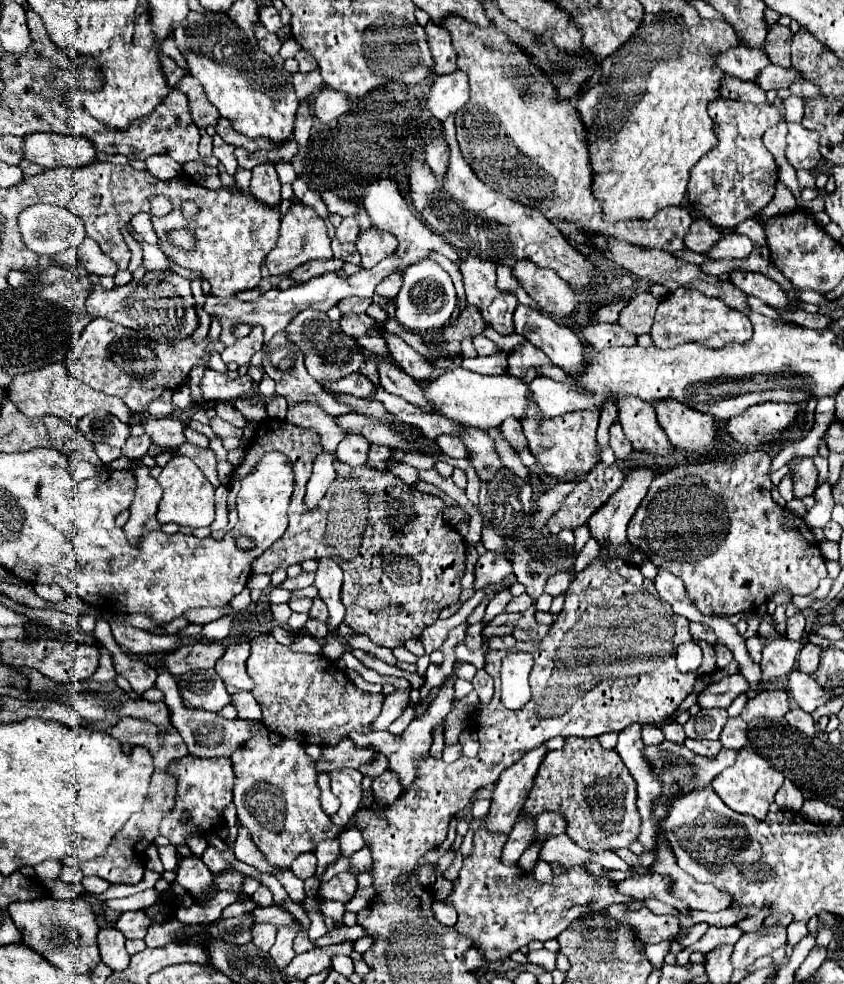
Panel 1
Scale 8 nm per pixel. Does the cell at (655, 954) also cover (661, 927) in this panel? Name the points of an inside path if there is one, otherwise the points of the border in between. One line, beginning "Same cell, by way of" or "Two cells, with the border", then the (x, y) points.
Two cells, with the border (646, 945), (658, 944), (664, 941), (672, 941), (676, 938), (676, 936), (679, 936), (679, 933), (682, 929)

